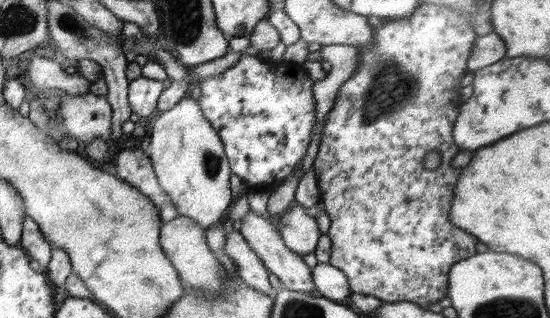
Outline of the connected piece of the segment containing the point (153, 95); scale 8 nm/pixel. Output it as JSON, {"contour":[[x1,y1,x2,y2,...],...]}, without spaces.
{"contour":[[137,77,129,81,128,102,133,112,145,118,157,107,159,96,165,90,163,81,149,79,149,77]]}

